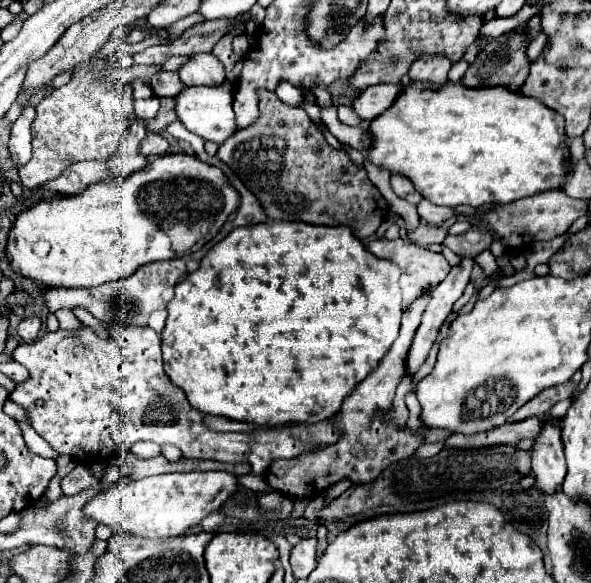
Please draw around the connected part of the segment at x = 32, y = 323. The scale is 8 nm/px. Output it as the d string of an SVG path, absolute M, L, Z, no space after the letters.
M28 316L18 324L18 336L24 342L32 342L38 338L38 332L42 328L42 320L38 316Z

